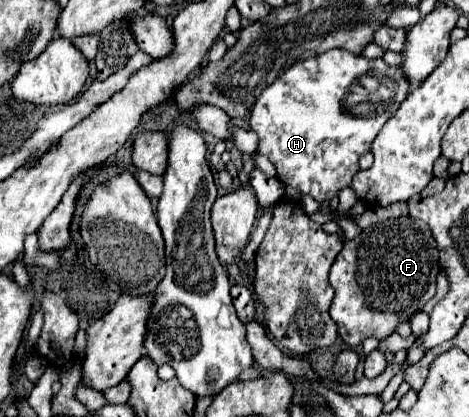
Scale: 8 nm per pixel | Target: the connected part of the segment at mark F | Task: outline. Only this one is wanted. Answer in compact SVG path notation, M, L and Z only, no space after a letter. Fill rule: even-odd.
M405 217L405 229L399 223L375 223L363 229L353 241L345 241L343 251L337 255L331 271L329 283L335 289L335 297L331 303L331 319L339 327L339 335L351 347L361 345L363 339L389 337L395 327L403 321L409 321L415 313L423 309L423 305L435 295L435 279L439 273L439 251L429 227L423 221Z

